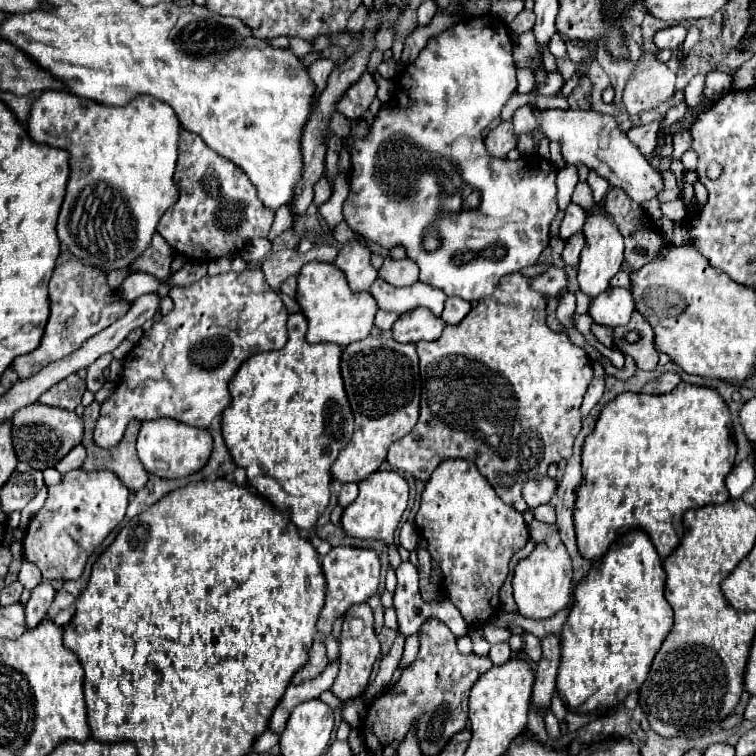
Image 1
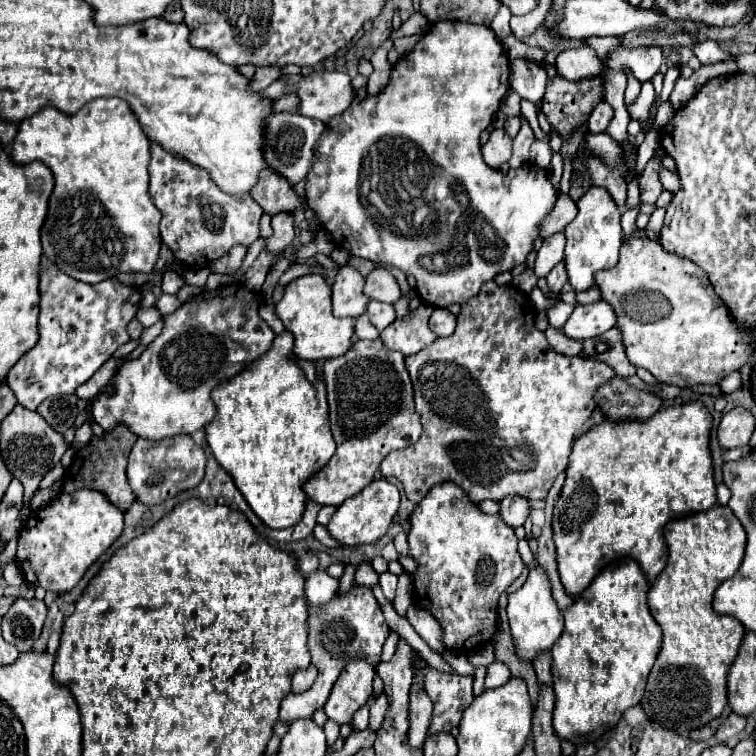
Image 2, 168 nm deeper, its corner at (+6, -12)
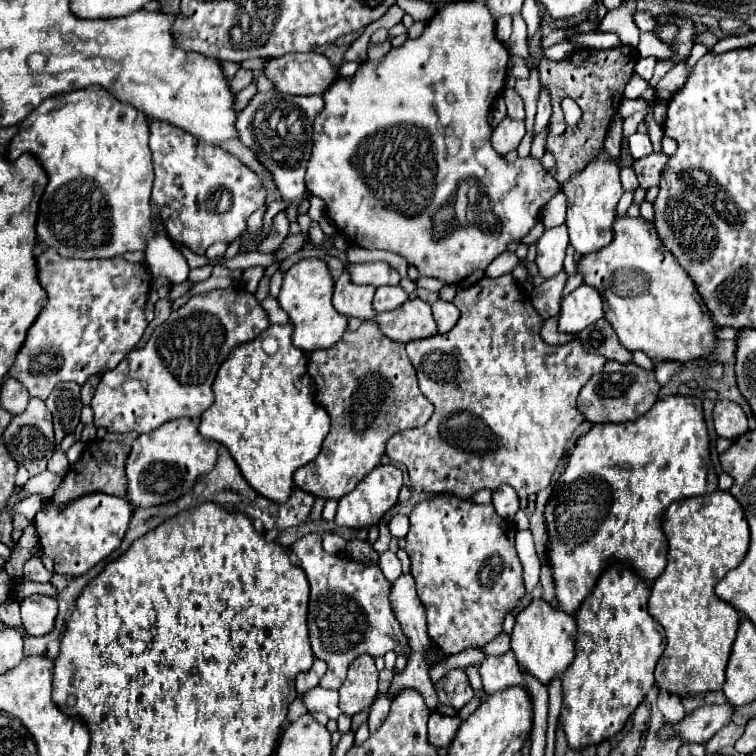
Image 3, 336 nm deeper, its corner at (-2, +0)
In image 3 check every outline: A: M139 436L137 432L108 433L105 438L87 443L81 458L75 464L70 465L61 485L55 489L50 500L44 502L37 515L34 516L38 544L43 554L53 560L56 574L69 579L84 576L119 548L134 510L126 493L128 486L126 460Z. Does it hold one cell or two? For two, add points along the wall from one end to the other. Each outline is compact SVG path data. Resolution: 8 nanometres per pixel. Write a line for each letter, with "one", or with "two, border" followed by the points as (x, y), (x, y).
A: two, border (126, 498), (102, 491), (92, 491), (61, 504), (50, 500)

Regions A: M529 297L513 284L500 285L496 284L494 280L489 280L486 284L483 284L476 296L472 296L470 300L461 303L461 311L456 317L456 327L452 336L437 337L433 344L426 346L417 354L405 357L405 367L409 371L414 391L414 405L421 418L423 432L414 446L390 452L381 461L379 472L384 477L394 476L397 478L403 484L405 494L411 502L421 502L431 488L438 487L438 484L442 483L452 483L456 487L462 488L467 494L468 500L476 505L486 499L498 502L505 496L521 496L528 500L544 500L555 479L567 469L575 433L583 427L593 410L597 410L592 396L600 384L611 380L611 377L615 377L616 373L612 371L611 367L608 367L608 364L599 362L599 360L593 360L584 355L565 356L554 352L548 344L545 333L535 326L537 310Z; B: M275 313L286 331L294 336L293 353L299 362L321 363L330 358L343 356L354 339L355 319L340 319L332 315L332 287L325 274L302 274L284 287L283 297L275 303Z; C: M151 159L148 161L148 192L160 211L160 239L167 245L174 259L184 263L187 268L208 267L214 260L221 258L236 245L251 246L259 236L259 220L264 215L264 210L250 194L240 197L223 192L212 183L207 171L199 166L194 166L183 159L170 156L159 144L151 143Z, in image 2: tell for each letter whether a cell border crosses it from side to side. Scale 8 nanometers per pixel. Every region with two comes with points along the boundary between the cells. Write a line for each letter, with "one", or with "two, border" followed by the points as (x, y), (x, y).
A: one
B: one
C: one

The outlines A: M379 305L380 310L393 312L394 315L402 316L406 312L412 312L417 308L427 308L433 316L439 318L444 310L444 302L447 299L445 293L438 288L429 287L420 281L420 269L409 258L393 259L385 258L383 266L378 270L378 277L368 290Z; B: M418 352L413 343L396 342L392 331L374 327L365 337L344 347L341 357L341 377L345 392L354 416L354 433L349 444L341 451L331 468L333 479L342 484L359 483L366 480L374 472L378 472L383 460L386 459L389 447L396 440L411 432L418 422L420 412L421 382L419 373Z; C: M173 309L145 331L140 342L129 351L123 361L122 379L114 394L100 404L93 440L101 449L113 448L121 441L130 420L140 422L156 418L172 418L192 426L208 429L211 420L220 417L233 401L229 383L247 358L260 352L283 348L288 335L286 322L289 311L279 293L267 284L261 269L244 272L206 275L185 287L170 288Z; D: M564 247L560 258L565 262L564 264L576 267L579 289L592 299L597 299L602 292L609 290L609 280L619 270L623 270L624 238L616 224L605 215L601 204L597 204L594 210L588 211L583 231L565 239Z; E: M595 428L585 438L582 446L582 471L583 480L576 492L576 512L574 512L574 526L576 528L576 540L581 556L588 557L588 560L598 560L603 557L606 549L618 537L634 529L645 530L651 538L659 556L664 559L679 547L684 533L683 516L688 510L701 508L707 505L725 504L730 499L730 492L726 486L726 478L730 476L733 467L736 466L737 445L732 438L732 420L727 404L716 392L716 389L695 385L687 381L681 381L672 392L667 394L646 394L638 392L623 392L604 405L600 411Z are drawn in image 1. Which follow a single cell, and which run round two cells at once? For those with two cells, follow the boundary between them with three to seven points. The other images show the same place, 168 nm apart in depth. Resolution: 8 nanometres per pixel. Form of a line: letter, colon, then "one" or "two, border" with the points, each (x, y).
A: two, border (378, 275), (396, 286), (410, 285), (417, 280), (419, 281)
B: one
C: one
D: two, border (582, 231), (585, 236), (585, 244), (580, 251), (576, 267)
E: one

